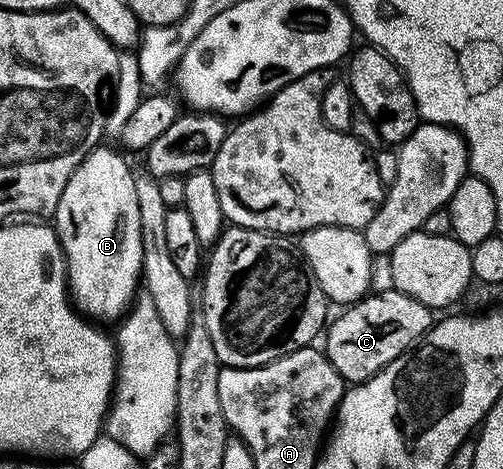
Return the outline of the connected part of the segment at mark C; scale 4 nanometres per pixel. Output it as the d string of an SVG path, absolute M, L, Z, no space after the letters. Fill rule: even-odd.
M387 287L383 293L367 295L353 305L345 306L338 318L329 322L324 333L326 358L336 367L343 382L351 386L372 379L392 359L402 353L409 353L429 334L432 324L432 310L424 303ZM334 321L334 322L333 322ZM330 329L330 330L329 330Z

